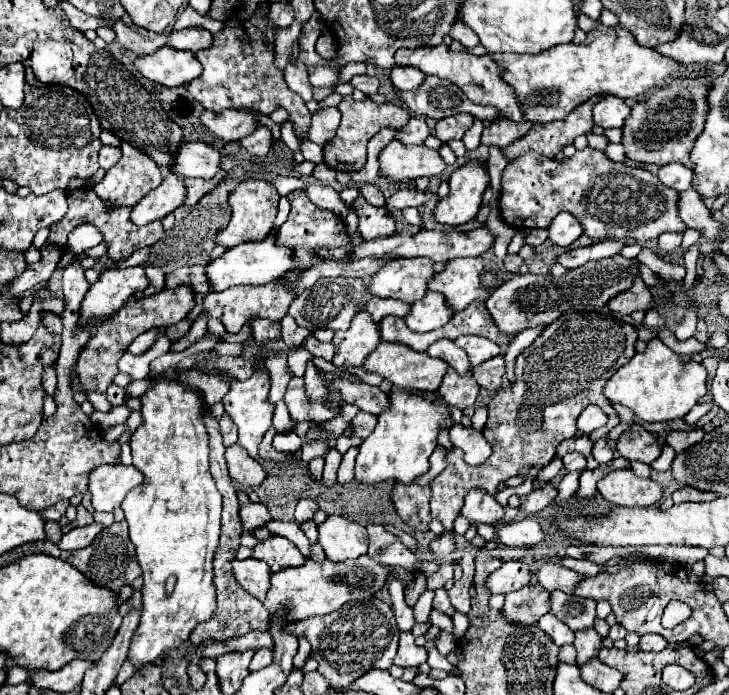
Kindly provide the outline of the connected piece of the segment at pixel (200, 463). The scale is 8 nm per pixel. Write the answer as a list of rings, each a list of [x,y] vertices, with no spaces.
[[[160,376],[156,378],[156,386],[142,396],[144,424],[136,428],[130,440],[134,466],[144,474],[144,484],[128,492],[122,502],[126,522],[130,524],[130,540],[136,546],[136,560],[144,576],[142,620],[132,636],[128,650],[128,660],[134,664],[134,670],[142,670],[146,664],[162,662],[168,652],[180,648],[190,638],[192,630],[200,622],[210,620],[216,610],[212,562],[220,536],[222,496],[208,470],[208,432],[200,420],[200,412],[204,412],[204,400],[200,392],[184,386],[178,380],[164,380]]]

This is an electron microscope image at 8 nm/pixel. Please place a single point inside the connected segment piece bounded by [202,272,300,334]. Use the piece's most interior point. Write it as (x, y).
(234, 307)

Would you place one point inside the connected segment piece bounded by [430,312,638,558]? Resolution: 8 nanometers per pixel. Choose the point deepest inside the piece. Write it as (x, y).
(564, 371)

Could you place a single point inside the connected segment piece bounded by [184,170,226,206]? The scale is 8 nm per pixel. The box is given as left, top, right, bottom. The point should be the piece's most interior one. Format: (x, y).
(195, 190)

